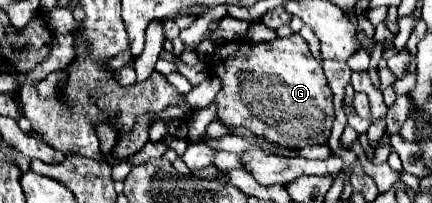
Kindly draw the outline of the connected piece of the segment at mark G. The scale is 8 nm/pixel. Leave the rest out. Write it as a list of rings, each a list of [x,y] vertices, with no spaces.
[[[299,34],[261,44],[219,44],[209,58],[209,68],[223,80],[223,90],[215,98],[223,124],[249,128],[259,138],[285,142],[293,148],[327,144],[335,120],[333,92],[321,62],[311,56],[307,42]]]

